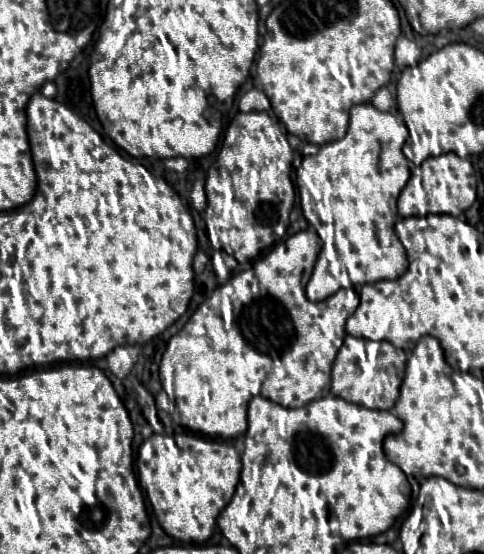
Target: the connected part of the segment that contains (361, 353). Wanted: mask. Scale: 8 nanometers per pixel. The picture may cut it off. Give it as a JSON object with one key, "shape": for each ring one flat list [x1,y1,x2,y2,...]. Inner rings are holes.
{"shape":[[345,336,343,346,335,358,331,371,331,392,347,402,391,410,395,398,399,396,399,386,405,374,405,354,387,341,364,340,355,336]]}

